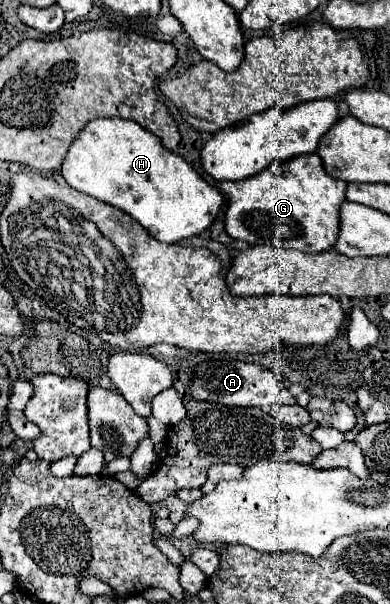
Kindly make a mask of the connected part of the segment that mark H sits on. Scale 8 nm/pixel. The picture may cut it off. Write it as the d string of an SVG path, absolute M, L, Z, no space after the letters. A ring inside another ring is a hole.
M129 119L89 121L75 135L61 175L73 189L131 215L161 243L179 243L199 235L213 223L223 205L223 195L183 157L165 149L159 137Z

